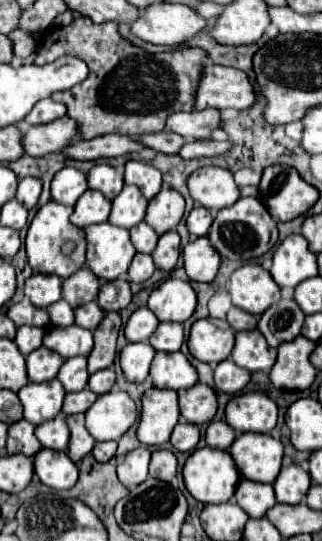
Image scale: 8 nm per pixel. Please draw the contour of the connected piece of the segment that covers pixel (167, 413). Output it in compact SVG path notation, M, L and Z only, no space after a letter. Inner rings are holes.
M148 389L142 397L142 415L138 425L138 441L142 445L162 445L170 439L178 423L178 393L166 389Z

